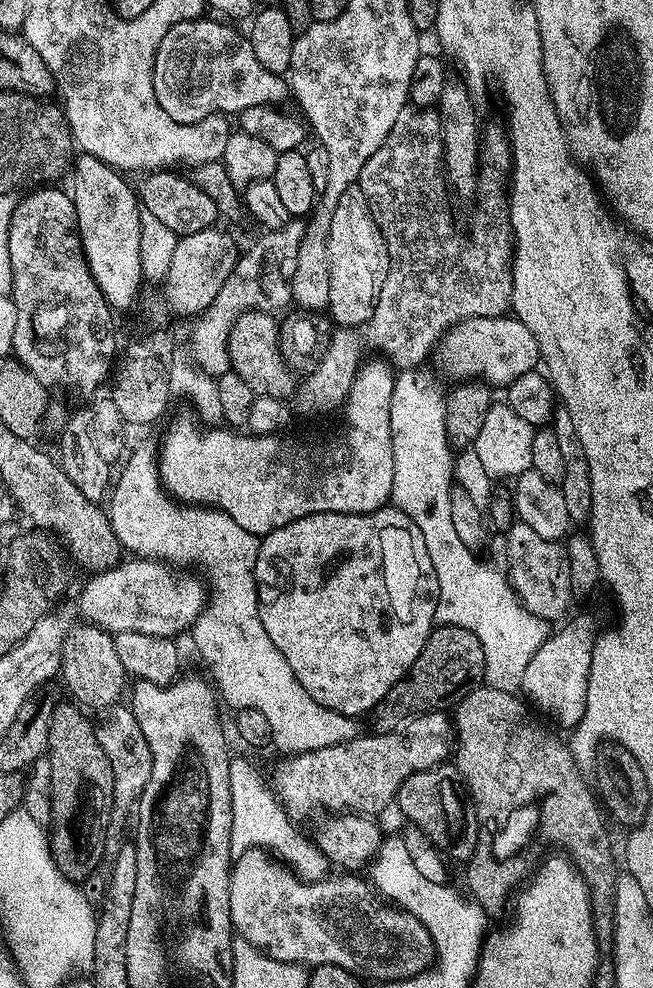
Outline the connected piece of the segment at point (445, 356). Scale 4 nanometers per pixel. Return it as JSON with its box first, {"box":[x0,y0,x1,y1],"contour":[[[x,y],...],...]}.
{"box":[434,315,541,386],"contour":[[[515,315],[479,316],[449,328],[434,352],[434,360],[452,382],[483,381],[489,386],[507,386],[541,363],[538,342]]]}

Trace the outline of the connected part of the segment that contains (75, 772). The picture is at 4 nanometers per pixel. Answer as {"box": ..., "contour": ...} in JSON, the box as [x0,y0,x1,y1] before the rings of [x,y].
{"box":[46,702,114,882],"contour":[[[72,702],[57,703],[56,708],[51,714],[50,738],[48,739],[48,751],[46,758],[50,762],[50,778],[52,779],[52,823],[50,825],[50,843],[52,845],[52,857],[58,866],[58,870],[68,880],[84,882],[84,879],[95,870],[100,864],[100,859],[105,859],[104,839],[106,838],[106,830],[108,829],[108,820],[112,817],[112,799],[114,798],[114,774],[110,762],[106,759],[106,754],[102,751],[102,746],[98,745],[98,740],[95,732],[93,721],[83,711]]]}

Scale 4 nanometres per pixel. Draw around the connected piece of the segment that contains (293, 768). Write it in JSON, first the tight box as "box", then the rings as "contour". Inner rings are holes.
{"box":[270,711,454,822],"contour":[[[443,711],[439,712],[424,712],[420,716],[413,716],[411,720],[406,724],[400,725],[400,727],[394,729],[392,732],[381,732],[379,734],[361,734],[350,742],[342,742],[338,746],[326,746],[322,750],[317,752],[301,752],[297,754],[289,755],[281,762],[280,768],[276,768],[272,772],[272,778],[270,776],[270,787],[272,792],[276,794],[281,806],[285,810],[285,814],[289,816],[292,821],[301,822],[307,818],[311,812],[316,812],[319,808],[329,808],[329,813],[332,814],[376,814],[374,812],[380,812],[387,804],[391,805],[396,799],[396,792],[402,786],[402,782],[406,782],[406,778],[410,778],[412,774],[418,774],[424,770],[430,770],[431,768],[441,767],[445,763],[444,759],[451,757],[454,752],[454,724],[451,719],[448,720]]]}

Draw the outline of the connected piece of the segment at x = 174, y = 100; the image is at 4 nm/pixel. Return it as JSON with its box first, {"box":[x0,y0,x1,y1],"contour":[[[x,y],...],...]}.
{"box":[154,17,288,125],"contour":[[[200,17],[197,20],[187,20],[186,22],[178,22],[166,34],[166,38],[162,38],[162,42],[158,46],[158,54],[154,58],[154,94],[158,98],[158,106],[162,106],[162,110],[166,110],[166,114],[170,114],[170,118],[174,122],[182,125],[192,125],[194,122],[204,121],[208,117],[217,115],[234,116],[239,114],[244,109],[249,109],[252,106],[271,104],[279,105],[282,99],[288,96],[287,81],[283,75],[277,72],[266,70],[262,62],[254,55],[253,44],[247,38],[247,35],[241,34],[232,27],[226,25],[229,23],[217,20],[208,20],[207,17]]]}

